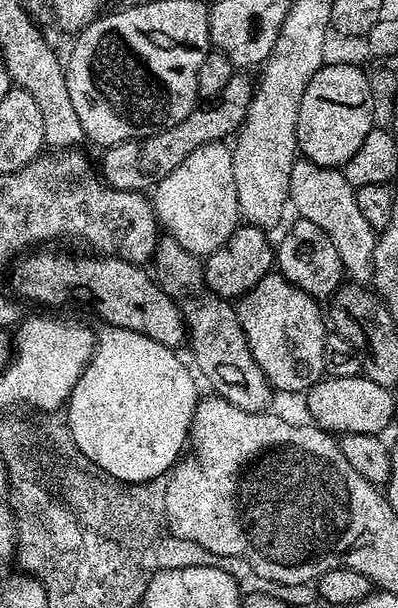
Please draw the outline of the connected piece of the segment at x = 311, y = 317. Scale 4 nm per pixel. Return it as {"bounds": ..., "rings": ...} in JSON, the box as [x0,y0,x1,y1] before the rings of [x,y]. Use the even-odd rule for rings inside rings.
{"bounds":[237,272,329,394],"rings":[[[278,272],[264,276],[248,294],[242,295],[237,302],[239,324],[249,344],[249,352],[253,360],[265,372],[269,384],[276,391],[284,390],[287,394],[299,394],[311,389],[316,382],[324,377],[323,357],[325,356],[325,340],[329,333],[325,314],[319,311],[320,303],[311,294],[294,286],[290,280]]]}

